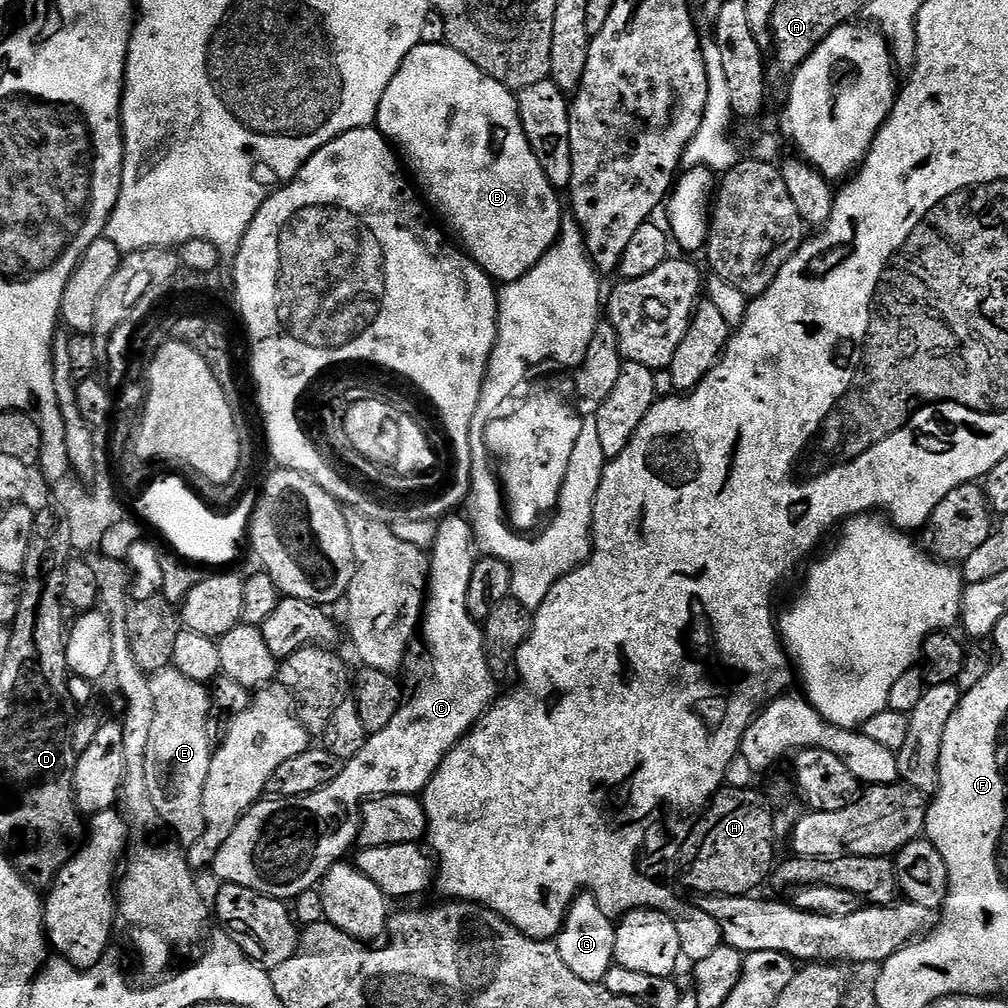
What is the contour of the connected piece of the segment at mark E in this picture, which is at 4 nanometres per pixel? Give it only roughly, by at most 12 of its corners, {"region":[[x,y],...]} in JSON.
{"region":[[169,666],[151,677],[146,786],[181,845],[206,830],[212,697]]}

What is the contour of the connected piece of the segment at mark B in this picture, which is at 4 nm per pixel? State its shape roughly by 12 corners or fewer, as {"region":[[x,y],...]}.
{"region":[[406,54],[375,127],[493,281],[562,223],[513,89]]}

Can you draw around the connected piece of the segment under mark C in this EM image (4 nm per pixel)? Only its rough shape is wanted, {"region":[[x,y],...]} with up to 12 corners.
{"region":[[471,520],[430,549],[432,673],[309,796],[261,799],[210,872],[295,901],[357,843],[416,796],[497,699],[466,606]]}

